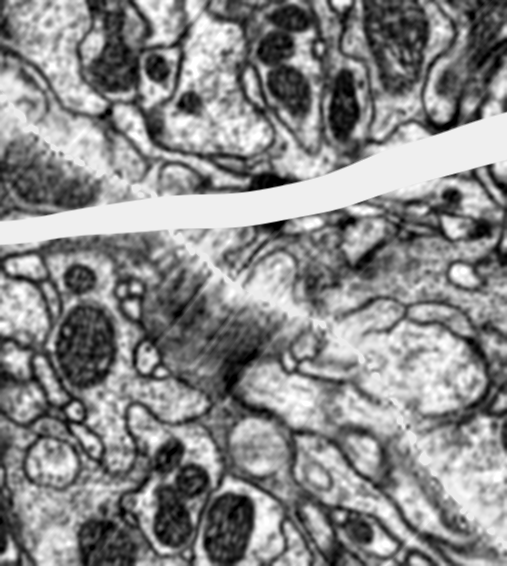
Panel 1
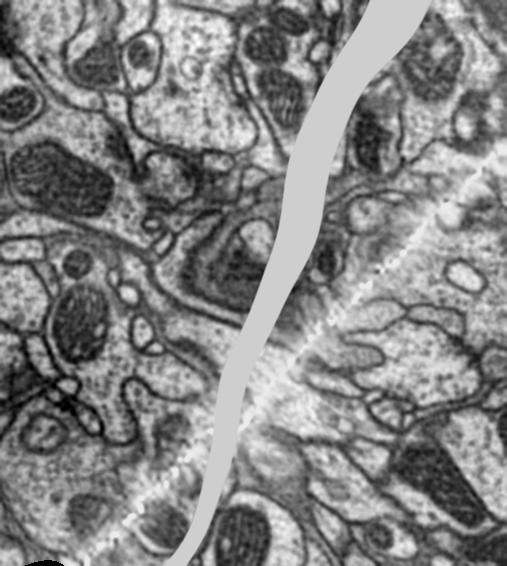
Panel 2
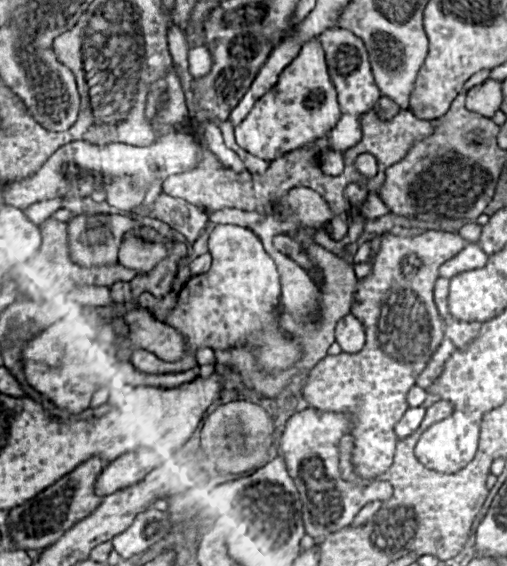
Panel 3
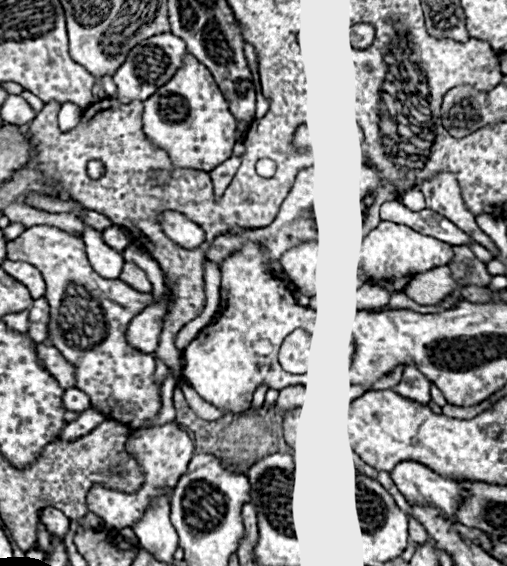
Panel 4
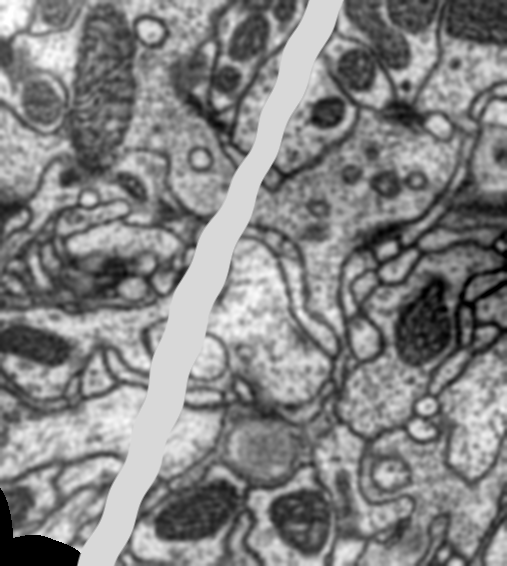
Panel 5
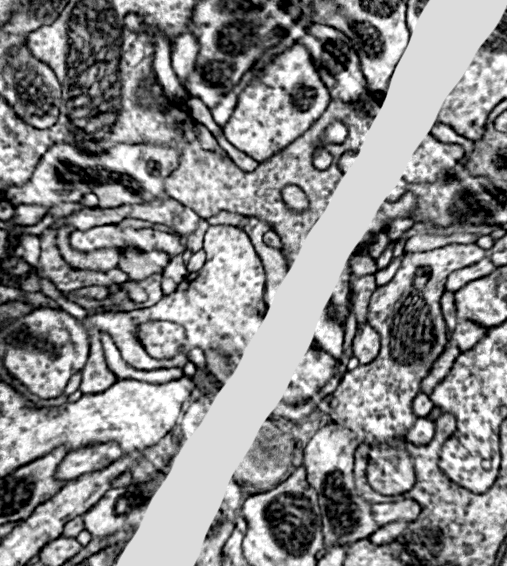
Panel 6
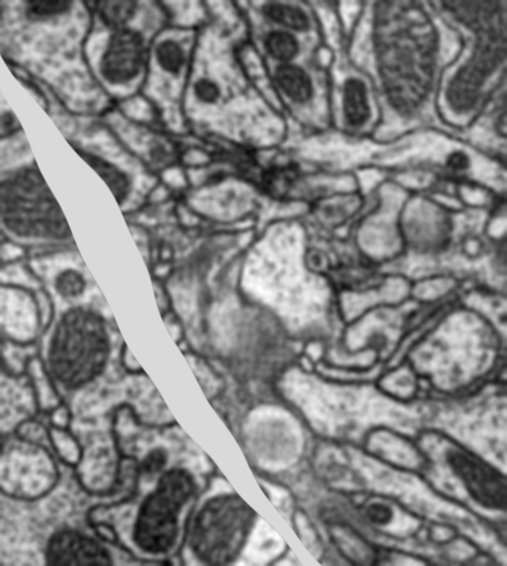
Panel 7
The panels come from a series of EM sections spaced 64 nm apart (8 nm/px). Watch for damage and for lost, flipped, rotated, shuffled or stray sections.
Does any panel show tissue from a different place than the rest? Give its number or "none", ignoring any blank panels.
none

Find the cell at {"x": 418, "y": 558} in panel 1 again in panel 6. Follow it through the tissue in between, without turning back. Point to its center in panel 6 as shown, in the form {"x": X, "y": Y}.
{"x": 73, "y": 529}

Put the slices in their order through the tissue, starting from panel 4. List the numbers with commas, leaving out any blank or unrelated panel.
4, 5, 6, 3, 7, 1, 2

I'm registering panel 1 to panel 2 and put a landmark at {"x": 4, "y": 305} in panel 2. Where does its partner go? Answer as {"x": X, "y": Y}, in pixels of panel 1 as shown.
{"x": 5, "y": 323}

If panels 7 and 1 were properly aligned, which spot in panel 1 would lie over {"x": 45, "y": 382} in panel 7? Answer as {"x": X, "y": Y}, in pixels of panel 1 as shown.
{"x": 58, "y": 379}

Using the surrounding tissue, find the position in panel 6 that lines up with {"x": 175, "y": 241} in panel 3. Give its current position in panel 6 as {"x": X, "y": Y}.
{"x": 172, "y": 243}

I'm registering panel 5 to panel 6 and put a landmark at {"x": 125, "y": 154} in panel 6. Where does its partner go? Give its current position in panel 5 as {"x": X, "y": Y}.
{"x": 125, "y": 156}

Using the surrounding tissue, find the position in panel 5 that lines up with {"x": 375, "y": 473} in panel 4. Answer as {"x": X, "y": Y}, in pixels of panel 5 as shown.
{"x": 170, "y": 481}

